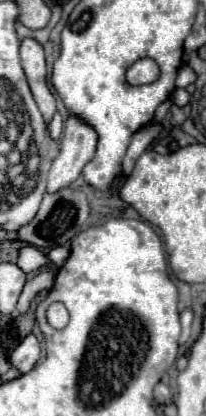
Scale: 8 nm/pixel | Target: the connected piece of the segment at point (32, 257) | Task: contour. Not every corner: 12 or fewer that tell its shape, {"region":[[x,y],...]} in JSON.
{"region":[[25,245],[17,267],[27,275],[45,267],[49,259],[35,247]]}

